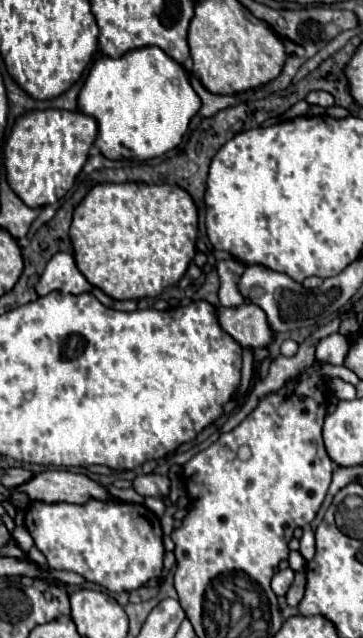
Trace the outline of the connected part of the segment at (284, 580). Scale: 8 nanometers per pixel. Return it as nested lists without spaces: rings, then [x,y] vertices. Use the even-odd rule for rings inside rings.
[[[290,568],[276,572],[274,578],[272,578],[272,590],[274,590],[278,596],[286,596],[292,580],[294,580],[294,572],[292,572]]]

